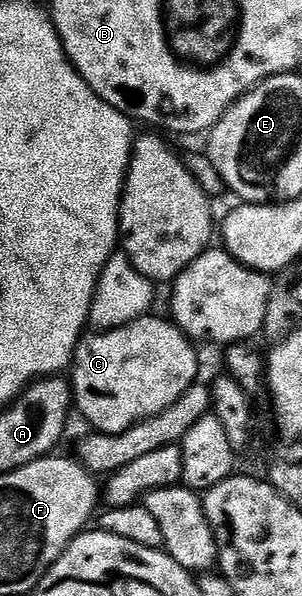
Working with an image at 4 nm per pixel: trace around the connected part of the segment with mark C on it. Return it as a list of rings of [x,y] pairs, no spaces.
[[[147,313],[123,327],[83,334],[72,364],[72,403],[77,414],[79,411],[94,426],[91,428],[95,432],[104,435],[124,433],[148,416],[164,413],[164,409],[171,407],[188,388],[195,386],[197,379],[194,378],[198,375],[195,344],[179,329],[177,323],[166,319],[157,319],[154,313]]]

